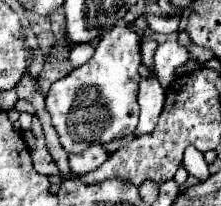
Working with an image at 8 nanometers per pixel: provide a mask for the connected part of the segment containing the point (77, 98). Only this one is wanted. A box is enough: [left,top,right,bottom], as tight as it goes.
[46,27,142,153]

